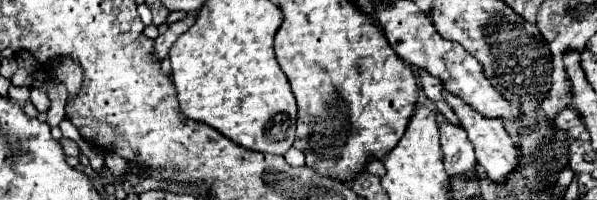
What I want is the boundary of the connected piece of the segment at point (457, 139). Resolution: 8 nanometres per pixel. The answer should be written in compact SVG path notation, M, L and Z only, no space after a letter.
M442 123L440 145L444 151L444 167L450 177L462 177L476 167L474 147L470 145L466 131L462 127Z

